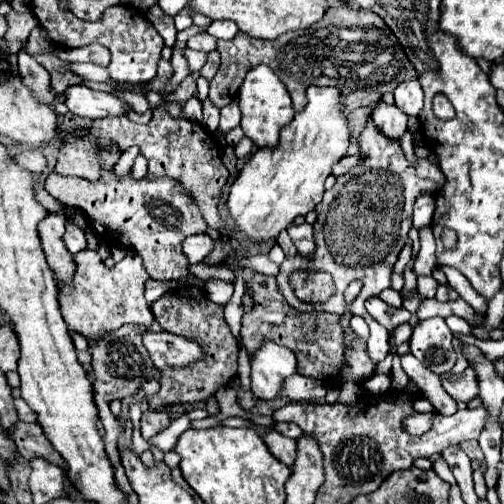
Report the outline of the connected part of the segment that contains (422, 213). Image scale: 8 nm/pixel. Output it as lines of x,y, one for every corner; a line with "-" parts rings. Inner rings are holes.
420,195
418,201
414,203
414,227
420,231
424,227
432,225
432,215
434,215
434,197
432,195

